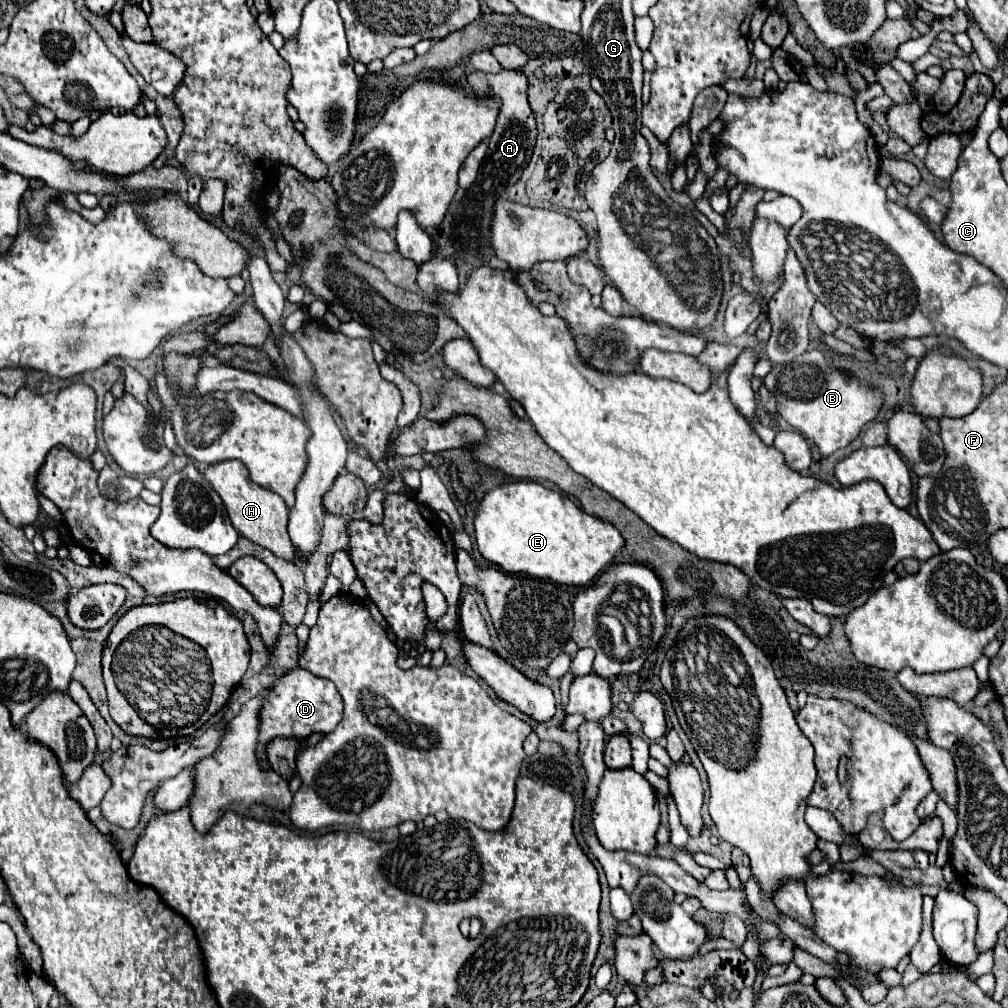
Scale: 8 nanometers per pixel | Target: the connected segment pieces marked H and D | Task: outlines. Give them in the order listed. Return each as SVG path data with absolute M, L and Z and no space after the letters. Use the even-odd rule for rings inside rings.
M221 461L217 465L209 465L201 471L201 475L211 483L211 487L223 499L233 527L243 537L247 537L249 541L269 549L277 557L283 557L283 559L289 559L289 561L295 559L295 549L291 547L291 539L287 535L289 507L285 505L285 501L279 495L275 495L275 493L259 487L257 483L253 483L247 467L239 461Z
M291 669L287 673L287 677L277 679L271 687L269 687L269 695L267 701L263 703L261 709L261 737L259 737L259 753L263 757L263 765L269 767L267 757L265 757L265 745L273 739L273 737L299 737L305 739L311 733L319 731L319 733L329 733L335 729L335 725L341 721L343 717L343 699L337 691L337 687L327 681L321 679L317 675L311 675L305 669Z

